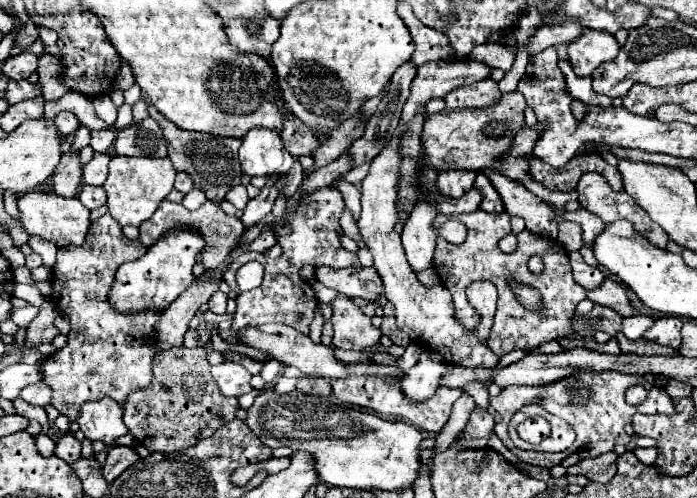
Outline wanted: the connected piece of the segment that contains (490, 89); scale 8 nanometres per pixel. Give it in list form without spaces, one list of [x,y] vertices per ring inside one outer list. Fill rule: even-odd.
[[[493,79],[477,81],[477,85],[453,89],[447,97],[447,109],[465,109],[465,107],[491,107],[501,99],[501,91]]]

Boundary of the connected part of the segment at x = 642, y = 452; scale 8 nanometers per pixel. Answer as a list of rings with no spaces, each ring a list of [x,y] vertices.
[[[635,447],[635,449],[633,449],[633,453],[635,453],[635,455],[637,455],[637,459],[639,459],[639,461],[643,461],[645,465],[653,465],[653,463],[657,461],[657,457],[659,457],[657,447],[651,447],[651,449],[641,449],[641,447]]]

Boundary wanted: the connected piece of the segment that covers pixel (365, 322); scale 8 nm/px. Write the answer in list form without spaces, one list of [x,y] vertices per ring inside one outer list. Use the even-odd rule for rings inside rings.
[[[339,295],[333,303],[333,345],[339,349],[365,351],[371,347],[379,347],[381,331],[371,323],[371,317],[361,313],[359,307],[351,303],[349,297]]]

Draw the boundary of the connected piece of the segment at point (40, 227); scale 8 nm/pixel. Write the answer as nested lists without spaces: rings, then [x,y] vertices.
[[[33,189],[29,193],[23,193],[17,199],[17,207],[19,207],[19,217],[15,217],[15,221],[33,237],[41,237],[45,241],[55,243],[57,247],[65,247],[65,245],[81,245],[87,229],[89,229],[89,209],[85,205],[81,205],[81,201],[77,197],[57,197],[57,193],[53,191],[39,191]]]

